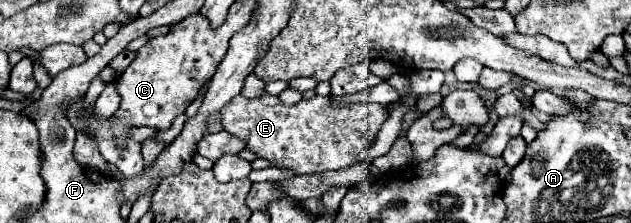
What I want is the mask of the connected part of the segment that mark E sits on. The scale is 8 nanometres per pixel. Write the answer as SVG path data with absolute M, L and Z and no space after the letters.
M243 95L233 97L223 109L223 127L227 133L247 141L257 157L267 159L271 167L289 169L293 175L337 171L351 167L357 155L365 151L377 137L383 121L387 119L385 105L359 103L341 107L331 97L313 97L299 101L297 105L283 105L279 97L263 95L257 99L245 99Z

